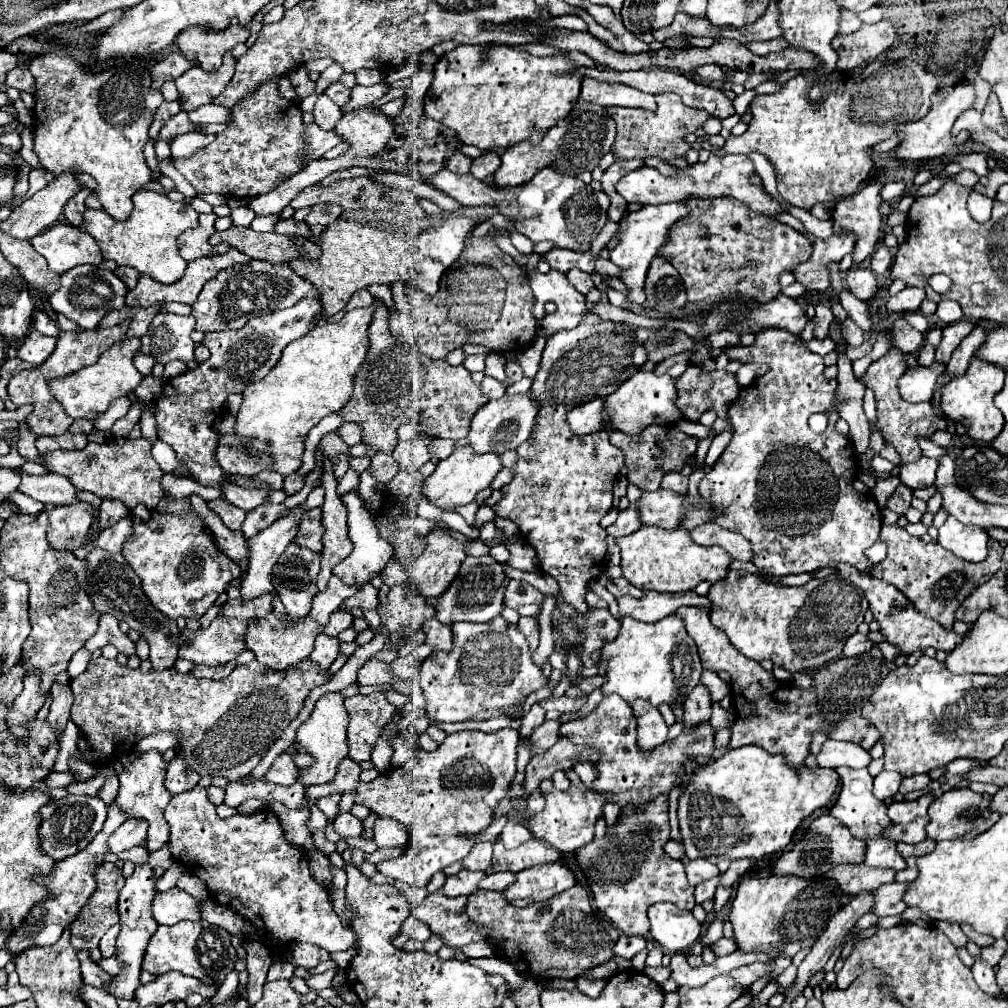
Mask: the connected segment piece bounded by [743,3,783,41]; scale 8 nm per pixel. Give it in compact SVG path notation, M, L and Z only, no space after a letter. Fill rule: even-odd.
M771 3L761 19L757 19L755 23L751 23L743 29L743 39L745 41L769 41L769 39L781 37L783 29L779 27L777 19L779 19L777 3Z

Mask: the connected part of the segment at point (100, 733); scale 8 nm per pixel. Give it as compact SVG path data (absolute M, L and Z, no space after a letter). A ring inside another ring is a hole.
M99 657L89 663L83 675L71 681L71 721L79 727L77 747L81 751L81 757L91 765L109 765L111 747L115 749L115 755L123 755L131 747L135 747L143 737L159 731L171 731L179 737L177 753L181 753L183 759L187 759L187 767L191 767L191 771L195 771L199 777L209 775L225 777L227 781L239 781L257 767L261 757L281 737L285 727L297 717L307 693L313 687L323 685L327 679L329 675L325 673L303 671L297 667L279 673L253 661L249 665L235 667L231 675L221 681L211 681L197 679L191 673L177 673L175 669L161 673L143 673L141 669L129 669L125 665L119 665L115 659Z

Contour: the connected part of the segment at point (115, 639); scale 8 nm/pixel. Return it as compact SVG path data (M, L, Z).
M113 615L99 617L99 627L97 627L95 635L85 643L85 649L93 653L93 651L103 649L105 645L113 645L113 647L117 647L119 653L125 653L125 655L135 653L135 643L127 635L121 633L117 619Z

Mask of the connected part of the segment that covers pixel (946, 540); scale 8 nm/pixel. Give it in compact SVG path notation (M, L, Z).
M947 517L947 521L939 527L937 541L943 549L953 551L963 561L977 563L987 557L987 531L983 527L963 525L953 517Z

